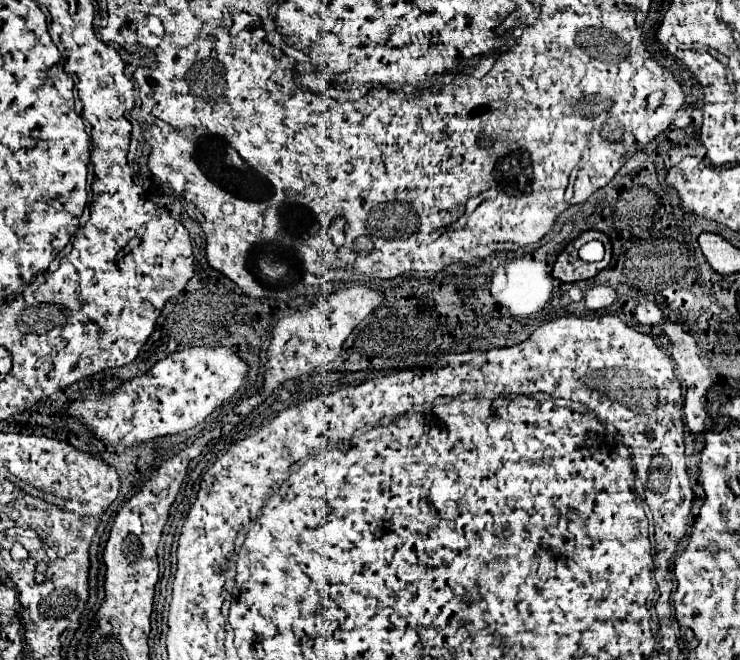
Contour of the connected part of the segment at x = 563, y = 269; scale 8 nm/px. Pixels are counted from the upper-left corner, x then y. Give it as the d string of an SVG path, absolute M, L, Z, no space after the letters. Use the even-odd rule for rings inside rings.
M588 230L582 236L578 236L576 240L572 240L562 250L562 254L558 256L558 260L554 264L554 278L562 280L562 282L578 282L578 280L594 278L598 272L602 272L610 264L610 258L612 258L612 246L610 246L608 236L602 232L596 232L596 230ZM592 240L600 240L604 244L606 256L602 262L588 264L578 256L578 250L580 250L580 246L584 246L586 242L592 242Z

